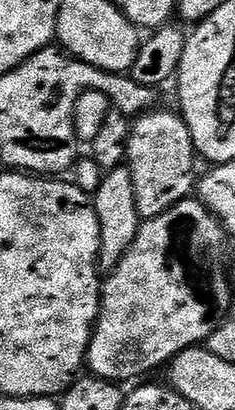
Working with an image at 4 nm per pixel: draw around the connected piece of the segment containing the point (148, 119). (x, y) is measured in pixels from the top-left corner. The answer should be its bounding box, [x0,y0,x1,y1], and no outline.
[126,110,198,221]

